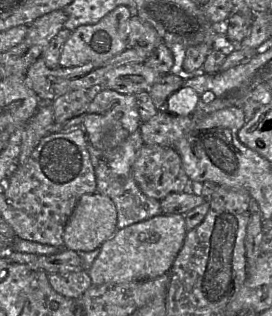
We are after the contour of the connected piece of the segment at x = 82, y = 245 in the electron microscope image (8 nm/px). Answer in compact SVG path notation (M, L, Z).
M99 193L84 194L65 225L63 247L75 252L91 252L99 249L117 229L113 201Z

